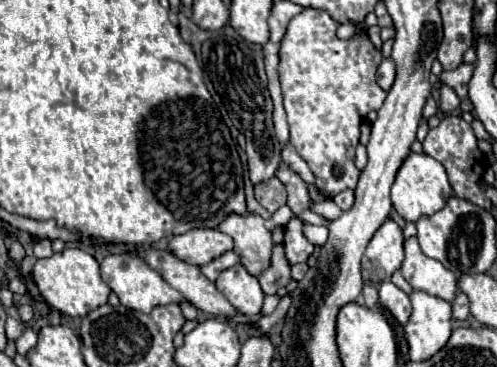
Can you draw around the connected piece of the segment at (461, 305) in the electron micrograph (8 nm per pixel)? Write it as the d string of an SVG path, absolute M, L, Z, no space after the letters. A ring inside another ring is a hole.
M458 292L454 302L452 302L452 312L454 312L454 318L458 320L466 320L470 316L470 300L464 292Z

